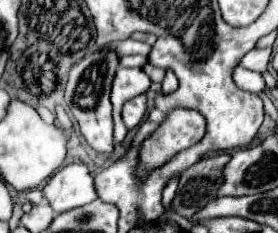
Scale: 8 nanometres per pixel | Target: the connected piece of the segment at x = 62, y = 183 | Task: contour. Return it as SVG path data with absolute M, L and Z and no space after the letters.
M77 163L65 165L61 171L53 173L43 187L43 195L55 213L65 213L97 199L89 169Z

